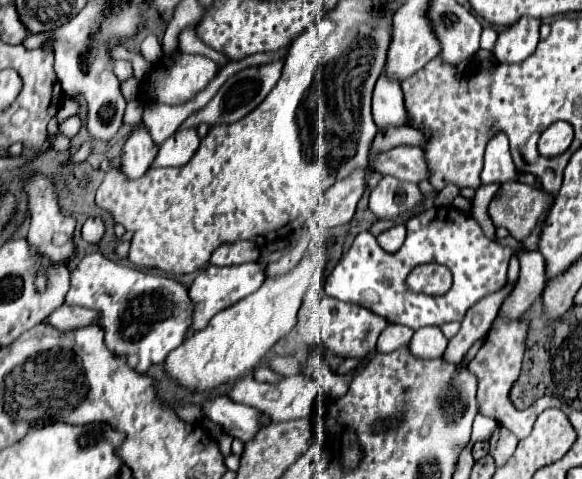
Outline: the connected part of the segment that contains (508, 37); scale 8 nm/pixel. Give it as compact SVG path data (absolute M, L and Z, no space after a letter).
M519 18L511 28L499 32L493 48L497 62L515 64L529 58L539 42L539 26L539 18Z

